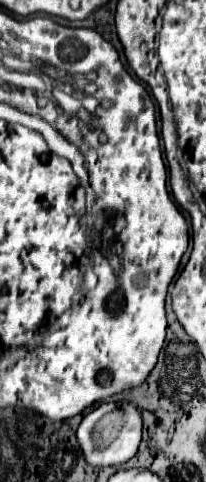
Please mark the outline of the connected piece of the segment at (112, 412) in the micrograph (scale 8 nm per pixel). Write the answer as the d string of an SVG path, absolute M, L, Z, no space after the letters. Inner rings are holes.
M103 402L91 410L77 428L77 442L83 450L83 456L89 466L121 466L137 454L141 442L141 416L135 404L115 404Z

